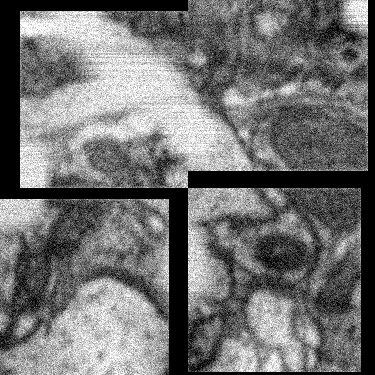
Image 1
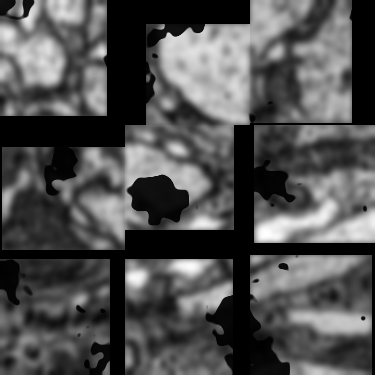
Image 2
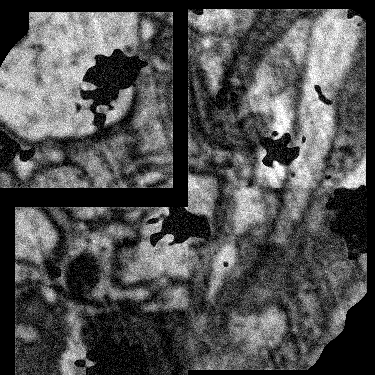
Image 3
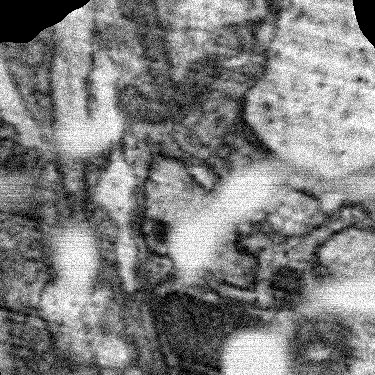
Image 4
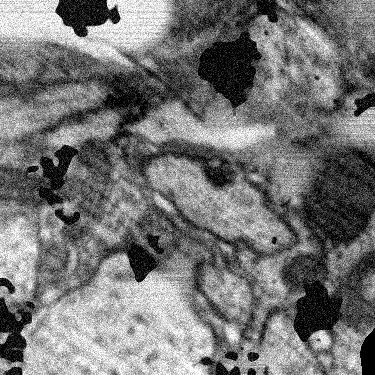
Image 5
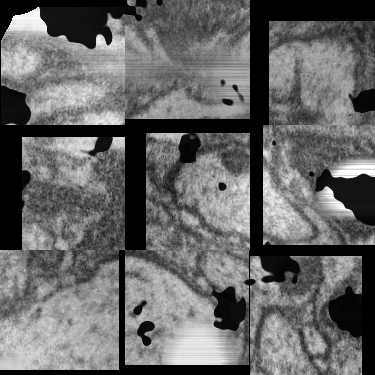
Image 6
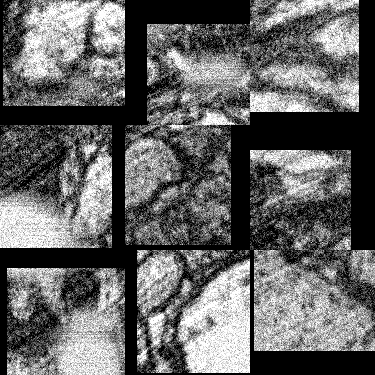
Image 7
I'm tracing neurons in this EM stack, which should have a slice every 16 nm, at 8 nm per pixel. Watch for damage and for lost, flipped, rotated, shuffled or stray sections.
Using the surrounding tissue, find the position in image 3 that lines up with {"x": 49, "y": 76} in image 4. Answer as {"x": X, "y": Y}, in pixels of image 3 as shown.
{"x": 335, "y": 130}

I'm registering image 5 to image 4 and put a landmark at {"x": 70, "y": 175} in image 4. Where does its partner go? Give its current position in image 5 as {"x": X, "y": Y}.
{"x": 150, "y": 81}

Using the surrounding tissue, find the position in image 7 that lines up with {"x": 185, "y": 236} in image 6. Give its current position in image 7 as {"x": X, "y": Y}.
{"x": 179, "y": 212}

